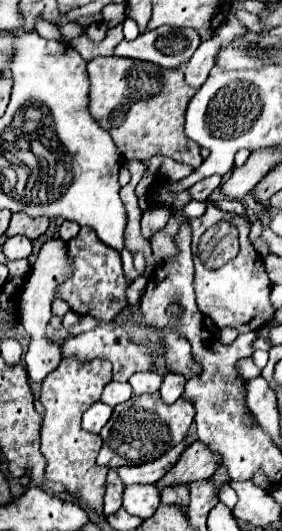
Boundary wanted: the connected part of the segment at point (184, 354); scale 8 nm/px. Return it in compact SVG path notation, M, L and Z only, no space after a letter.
M168 327L159 330L164 334L164 350L166 350L166 364L172 372L182 374L186 380L194 378L200 374L202 366L192 358L192 348L186 338L178 336L174 330L168 330Z

